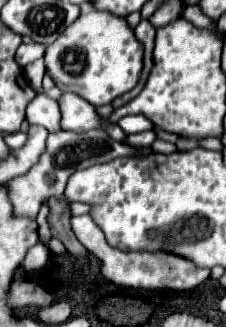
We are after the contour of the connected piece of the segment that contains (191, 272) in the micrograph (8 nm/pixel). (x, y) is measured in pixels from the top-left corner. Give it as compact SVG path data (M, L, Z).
M90 215L72 217L72 229L78 237L78 241L102 263L102 275L115 285L132 287L132 289L148 289L148 291L190 291L204 281L210 279L208 269L200 269L198 265L192 265L186 257L174 255L174 253L152 253L152 251L120 251L116 247L108 245L104 233L98 229L96 221L92 221Z

